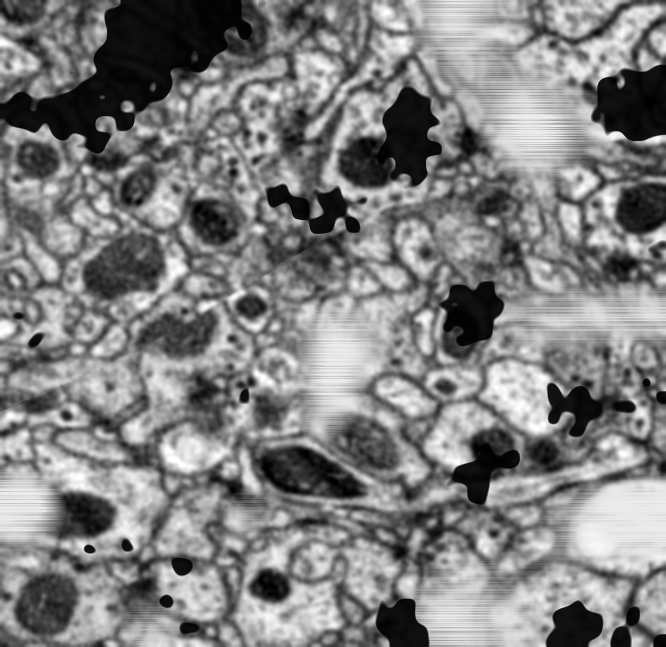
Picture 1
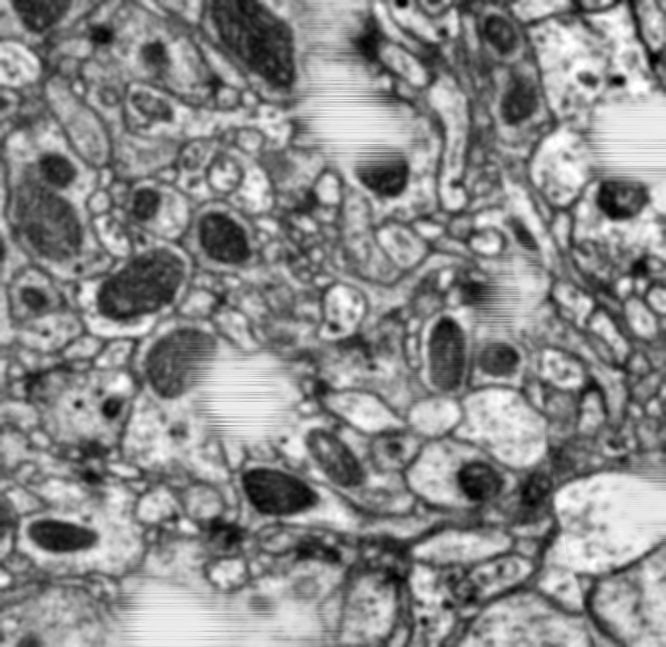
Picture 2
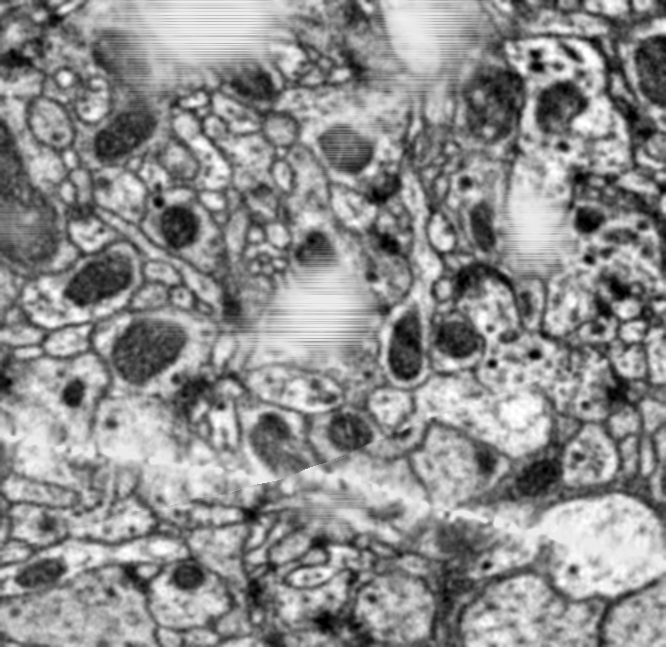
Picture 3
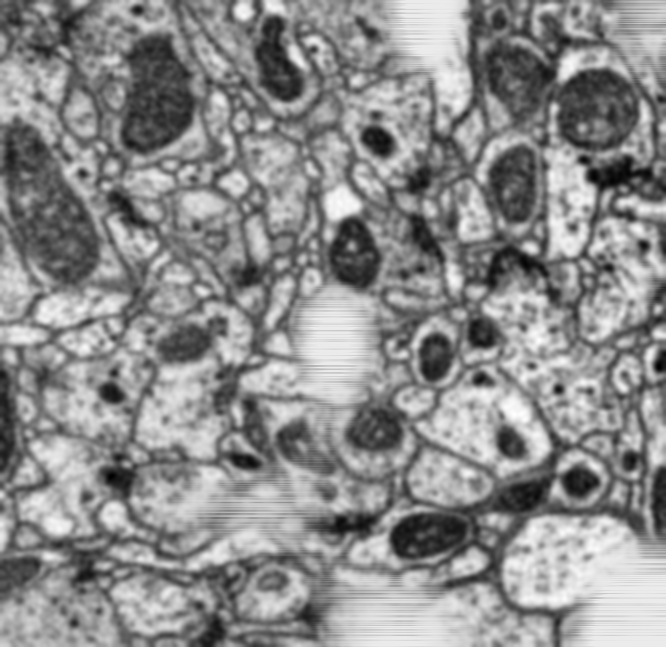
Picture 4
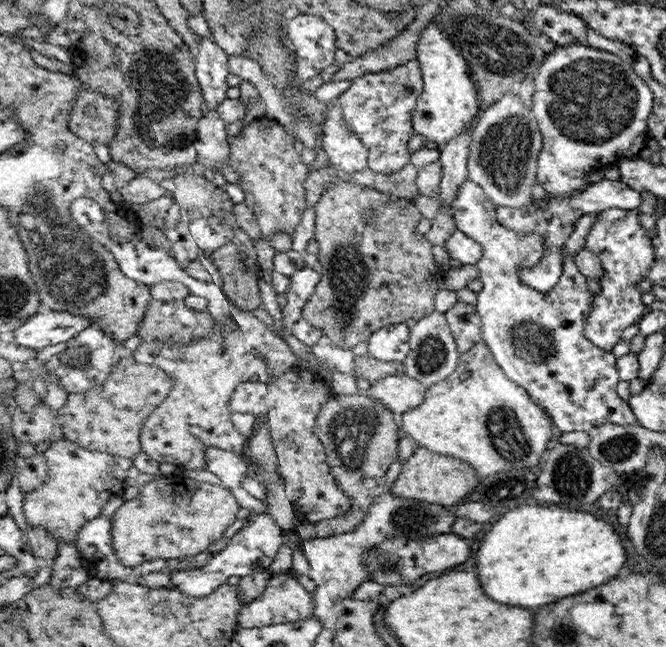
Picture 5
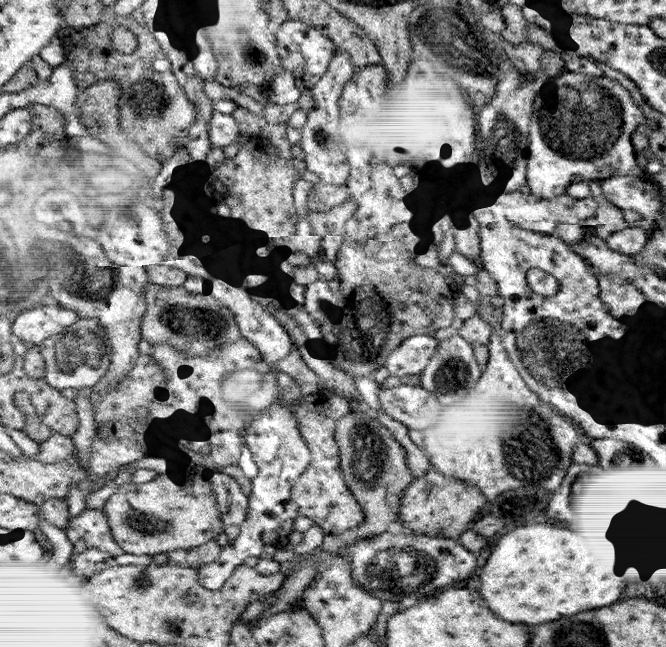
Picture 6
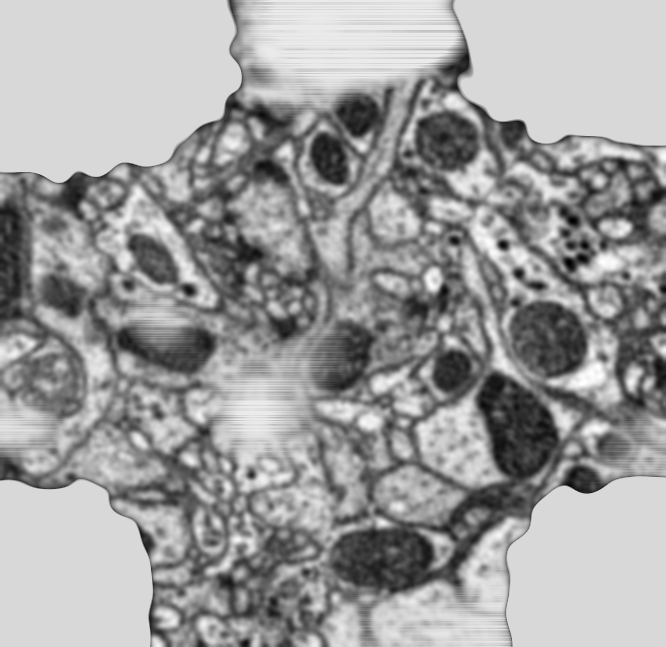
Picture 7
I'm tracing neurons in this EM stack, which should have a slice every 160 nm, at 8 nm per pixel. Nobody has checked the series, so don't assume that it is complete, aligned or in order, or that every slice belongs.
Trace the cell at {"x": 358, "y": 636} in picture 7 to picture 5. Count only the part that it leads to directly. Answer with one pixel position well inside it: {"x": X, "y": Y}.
{"x": 335, "y": 565}

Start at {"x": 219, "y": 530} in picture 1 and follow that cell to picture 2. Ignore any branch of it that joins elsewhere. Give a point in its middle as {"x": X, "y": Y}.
{"x": 226, "y": 574}

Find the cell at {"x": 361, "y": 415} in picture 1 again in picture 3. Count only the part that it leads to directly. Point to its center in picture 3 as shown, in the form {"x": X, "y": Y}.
{"x": 276, "y": 441}

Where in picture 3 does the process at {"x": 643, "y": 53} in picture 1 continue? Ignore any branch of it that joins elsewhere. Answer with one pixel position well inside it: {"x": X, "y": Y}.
{"x": 614, "y": 4}

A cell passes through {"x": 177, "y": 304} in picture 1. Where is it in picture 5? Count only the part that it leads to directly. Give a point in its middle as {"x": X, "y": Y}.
{"x": 197, "y": 416}

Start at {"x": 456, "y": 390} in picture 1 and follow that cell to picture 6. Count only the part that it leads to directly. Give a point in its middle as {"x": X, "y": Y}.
{"x": 413, "y": 406}

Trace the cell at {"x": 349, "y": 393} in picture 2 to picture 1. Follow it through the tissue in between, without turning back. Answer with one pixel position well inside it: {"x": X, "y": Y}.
{"x": 409, "y": 397}

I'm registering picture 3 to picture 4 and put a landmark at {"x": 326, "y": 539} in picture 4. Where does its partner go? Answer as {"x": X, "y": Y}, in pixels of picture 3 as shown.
{"x": 358, "y": 535}

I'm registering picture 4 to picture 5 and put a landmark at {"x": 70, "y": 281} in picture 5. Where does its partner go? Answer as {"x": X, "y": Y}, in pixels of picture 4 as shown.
{"x": 65, "y": 268}

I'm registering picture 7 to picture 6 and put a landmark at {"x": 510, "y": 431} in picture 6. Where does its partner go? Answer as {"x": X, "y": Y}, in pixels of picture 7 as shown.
{"x": 503, "y": 418}

